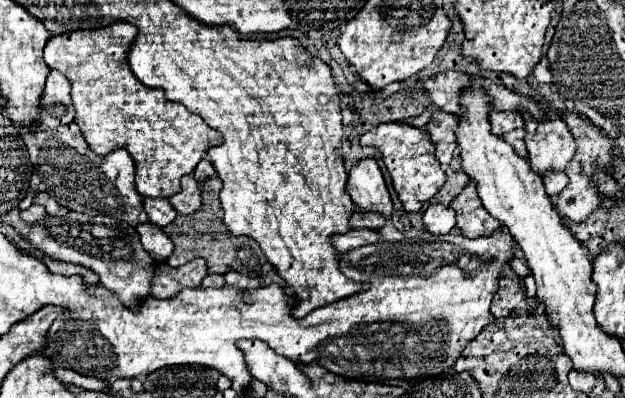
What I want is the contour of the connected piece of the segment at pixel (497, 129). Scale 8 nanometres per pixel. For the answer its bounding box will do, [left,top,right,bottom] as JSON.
[489,112,523,136]

